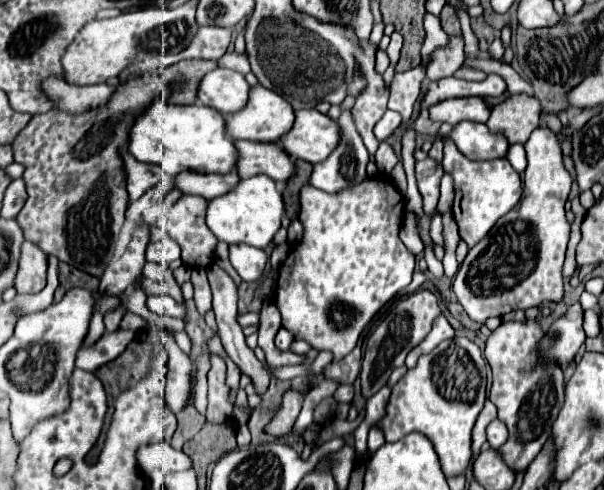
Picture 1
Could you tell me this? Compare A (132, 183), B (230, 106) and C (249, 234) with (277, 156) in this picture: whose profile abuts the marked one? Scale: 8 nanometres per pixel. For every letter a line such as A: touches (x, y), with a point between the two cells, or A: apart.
A: apart
B: apart
C: touches (265, 175)

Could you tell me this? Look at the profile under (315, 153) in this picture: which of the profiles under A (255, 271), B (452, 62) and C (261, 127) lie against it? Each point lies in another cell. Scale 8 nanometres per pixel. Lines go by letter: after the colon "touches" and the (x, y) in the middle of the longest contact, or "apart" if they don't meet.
A: apart
B: apart
C: touches (290, 127)

